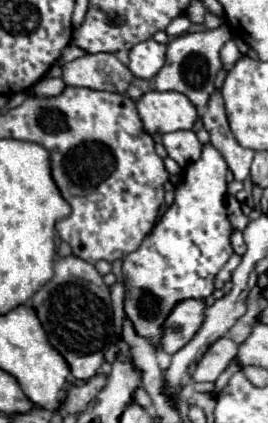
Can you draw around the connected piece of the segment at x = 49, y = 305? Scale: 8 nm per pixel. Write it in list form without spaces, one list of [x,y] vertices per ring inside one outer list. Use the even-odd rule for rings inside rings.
[[[76,256],[60,258],[54,264],[52,280],[30,298],[30,306],[36,310],[52,346],[66,358],[72,376],[80,380],[92,378],[114,340],[110,288],[102,282],[96,268]]]

